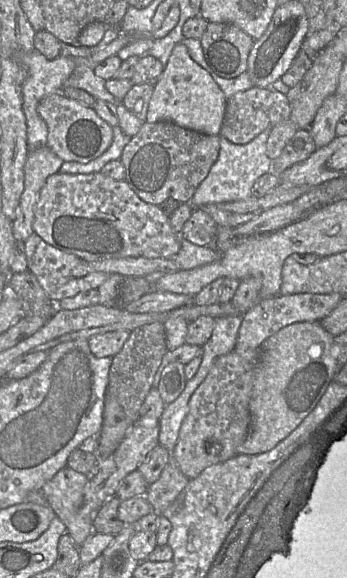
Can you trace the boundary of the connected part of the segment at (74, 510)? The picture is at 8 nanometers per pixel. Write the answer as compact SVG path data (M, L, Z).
M65 466L42 487L46 505L64 523L66 532L77 546L94 533L92 518L80 514L88 479L88 475Z

